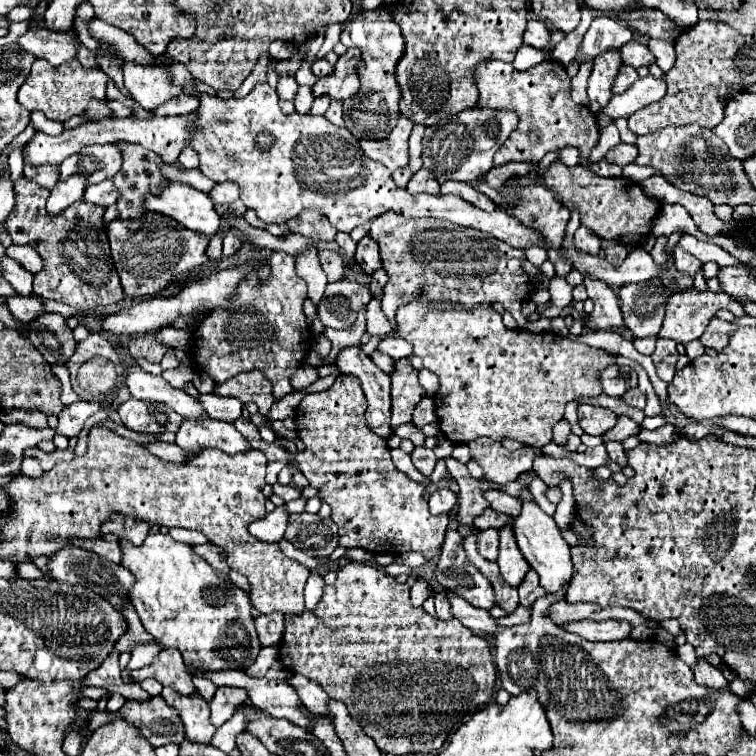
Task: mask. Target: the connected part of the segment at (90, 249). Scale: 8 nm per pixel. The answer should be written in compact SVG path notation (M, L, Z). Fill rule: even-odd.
M21 178L21 182L17 182L15 186L15 208L5 220L13 244L35 246L45 262L45 268L35 274L33 292L41 298L57 300L77 310L95 310L99 306L121 302L125 298L125 292L111 262L105 224L101 222L105 208L91 206L79 200L71 204L63 214L51 218L45 210L47 194L47 188L35 186L35 182L27 182L25 178Z

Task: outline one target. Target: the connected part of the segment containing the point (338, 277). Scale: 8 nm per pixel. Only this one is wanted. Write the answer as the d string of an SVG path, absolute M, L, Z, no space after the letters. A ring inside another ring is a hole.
M321 250L319 252L319 260L321 260L321 266L323 266L329 282L345 280L343 258L341 258L341 254L337 250Z

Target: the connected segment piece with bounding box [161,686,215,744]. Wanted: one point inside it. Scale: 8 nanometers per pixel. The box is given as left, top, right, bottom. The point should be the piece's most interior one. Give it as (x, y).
(194, 712)

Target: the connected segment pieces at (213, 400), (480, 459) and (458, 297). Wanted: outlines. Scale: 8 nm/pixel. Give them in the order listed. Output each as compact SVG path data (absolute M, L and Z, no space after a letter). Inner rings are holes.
M199 394L199 402L203 402L203 408L207 410L209 418L223 420L233 424L237 418L241 418L241 408L243 404L235 398L223 398L217 394Z
M487 436L467 442L471 450L471 458L483 468L483 474L487 480L495 484L507 484L519 478L519 474L531 470L535 452L533 448L525 446L517 452L505 450L497 440L491 440Z
M381 214L375 218L369 226L369 238L379 244L381 260L389 276L381 306L393 326L391 336L399 338L395 312L401 304L407 304L411 296L423 296L429 298L429 302L447 300L463 306L499 302L513 314L519 328L529 324L521 314L521 302L531 296L535 286L521 266L523 250L473 228L453 226L443 220L409 220L401 214Z

